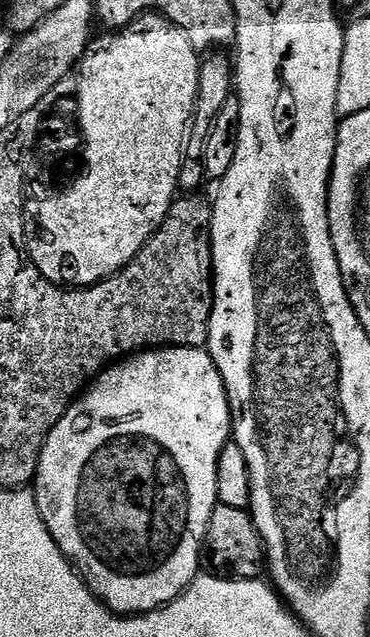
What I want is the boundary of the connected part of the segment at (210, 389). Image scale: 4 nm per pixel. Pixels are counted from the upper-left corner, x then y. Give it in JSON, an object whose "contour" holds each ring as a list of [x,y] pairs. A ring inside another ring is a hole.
{"contour":[[[165,346],[132,354],[108,366],[98,378],[94,379],[90,389],[72,402],[63,419],[57,424],[57,428],[53,428],[53,432],[45,440],[33,483],[37,508],[53,540],[59,545],[68,562],[78,570],[80,578],[87,583],[96,598],[116,614],[134,616],[168,606],[174,598],[185,593],[191,581],[200,573],[203,541],[209,528],[209,516],[214,512],[219,500],[217,460],[221,456],[221,448],[225,448],[225,444],[232,441],[232,438],[231,409],[225,384],[210,354],[206,349],[197,346]]]}

